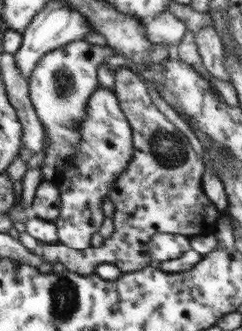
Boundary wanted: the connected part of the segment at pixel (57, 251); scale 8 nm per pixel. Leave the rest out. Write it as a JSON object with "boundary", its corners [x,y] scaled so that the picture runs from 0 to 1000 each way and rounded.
{"boundary":[[[488,202],[471,227],[467,275],[533,375],[554,378],[554,486],[537,483],[533,505],[504,517],[455,568],[455,595],[479,634],[467,659],[475,698],[430,719],[421,746],[343,758],[260,737],[169,734],[112,701],[83,704],[79,719],[95,746],[174,773],[186,795],[252,795],[273,819],[347,834],[401,828],[421,798],[471,801],[508,825],[583,819],[632,801],[620,728],[640,710],[702,704],[802,716],[893,707],[897,674],[917,656],[839,574],[843,492],[777,417],[645,326],[579,230],[521,202]]]}

